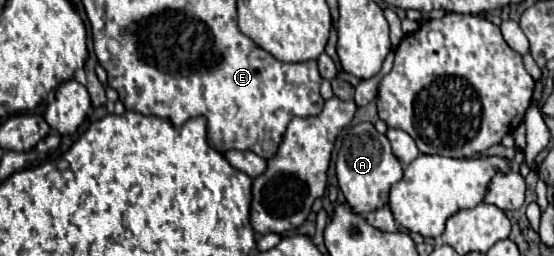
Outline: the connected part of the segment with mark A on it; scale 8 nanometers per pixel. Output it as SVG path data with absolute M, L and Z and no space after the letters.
M361 122L347 130L337 158L337 180L345 202L355 214L367 214L387 206L389 188L403 178L403 166L391 152L385 134L379 134L373 124Z

